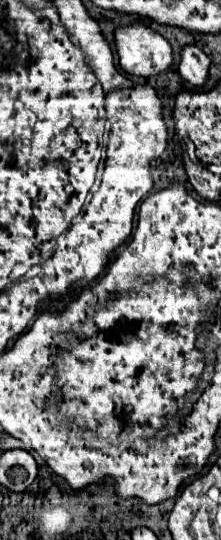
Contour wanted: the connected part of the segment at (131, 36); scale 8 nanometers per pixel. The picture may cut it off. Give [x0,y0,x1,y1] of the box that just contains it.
[114,23,174,79]

